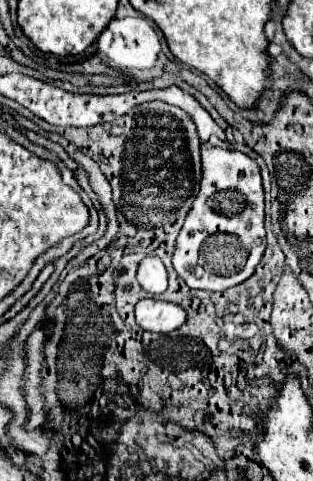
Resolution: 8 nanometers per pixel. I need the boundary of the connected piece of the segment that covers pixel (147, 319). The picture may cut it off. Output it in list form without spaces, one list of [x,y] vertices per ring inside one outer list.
[[[146,298],[136,304],[136,322],[148,332],[168,334],[186,322],[186,312],[172,302]]]

